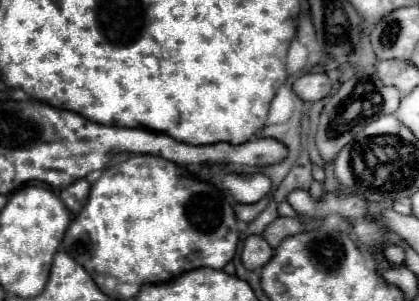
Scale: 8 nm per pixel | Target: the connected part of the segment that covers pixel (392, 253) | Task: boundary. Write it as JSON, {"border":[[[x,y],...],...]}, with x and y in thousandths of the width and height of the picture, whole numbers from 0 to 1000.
{"border":[[[928,814],[928,821],[919,821],[914,827],[914,841],[919,841],[919,854],[938,874],[938,880],[962,880],[962,827],[957,821],[943,821],[943,814]]]}

